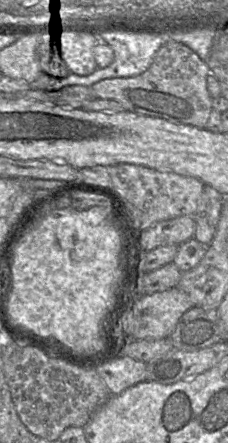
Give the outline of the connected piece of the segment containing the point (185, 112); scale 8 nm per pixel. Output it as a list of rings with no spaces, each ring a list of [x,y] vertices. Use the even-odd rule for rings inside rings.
[[[169,41],[157,51],[151,66],[135,77],[104,79],[92,86],[94,97],[119,102],[126,111],[174,124],[206,128],[212,111],[207,87],[209,65],[188,46]]]

